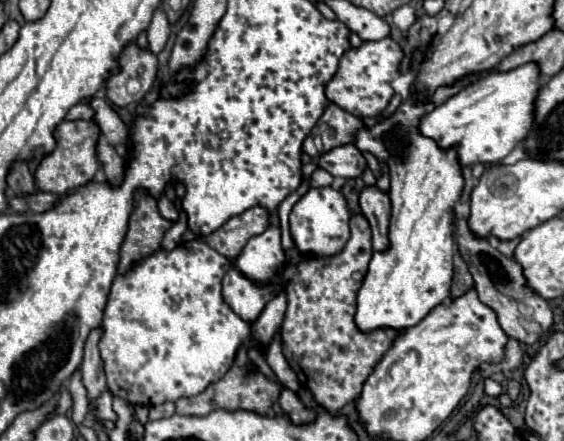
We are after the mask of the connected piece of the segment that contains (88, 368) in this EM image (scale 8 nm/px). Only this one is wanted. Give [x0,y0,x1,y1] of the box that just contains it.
[82,326,106,400]

